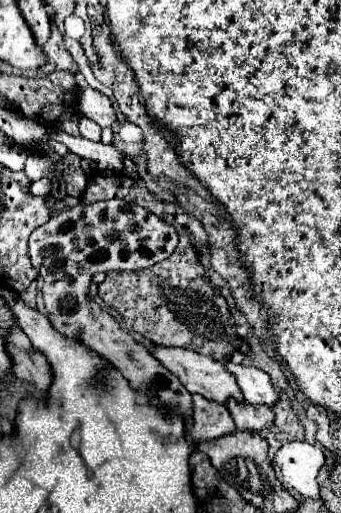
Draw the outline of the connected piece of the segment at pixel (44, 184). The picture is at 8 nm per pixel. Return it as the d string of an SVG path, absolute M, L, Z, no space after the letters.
M42 178L38 181L35 181L30 186L30 192L33 195L46 197L50 194L51 191L51 180L48 178Z

